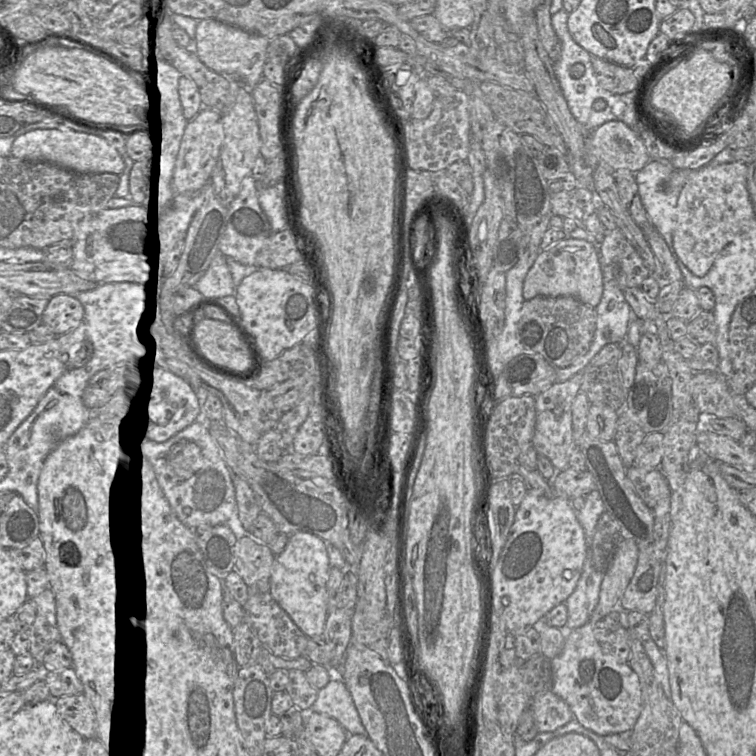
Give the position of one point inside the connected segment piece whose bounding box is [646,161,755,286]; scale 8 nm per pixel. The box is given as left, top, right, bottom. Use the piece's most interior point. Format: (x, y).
(714, 204)

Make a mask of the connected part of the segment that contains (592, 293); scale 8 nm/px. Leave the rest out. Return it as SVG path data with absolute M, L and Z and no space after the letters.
M566 237L554 245L541 249L523 283L523 297L572 296L595 308L601 301L604 277L600 265L598 245L581 239Z

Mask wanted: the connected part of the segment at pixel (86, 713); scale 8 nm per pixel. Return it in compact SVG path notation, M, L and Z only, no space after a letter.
M80 693L55 699L56 714L82 740L92 740L93 709Z

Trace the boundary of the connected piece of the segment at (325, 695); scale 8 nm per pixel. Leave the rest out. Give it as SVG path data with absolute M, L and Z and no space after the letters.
M327 667L331 680L318 690L318 696L310 711L326 714L336 719L348 735L367 735L352 696L342 676L342 667Z

